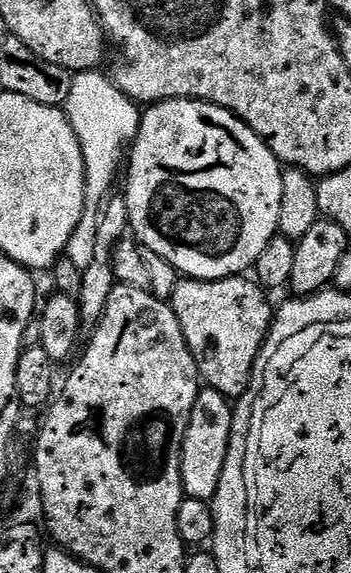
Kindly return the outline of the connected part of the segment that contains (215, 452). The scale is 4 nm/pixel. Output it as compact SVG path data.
M202 388L196 397L182 449L182 483L186 496L209 501L217 493L226 457L231 450L233 412L228 398L214 389Z

